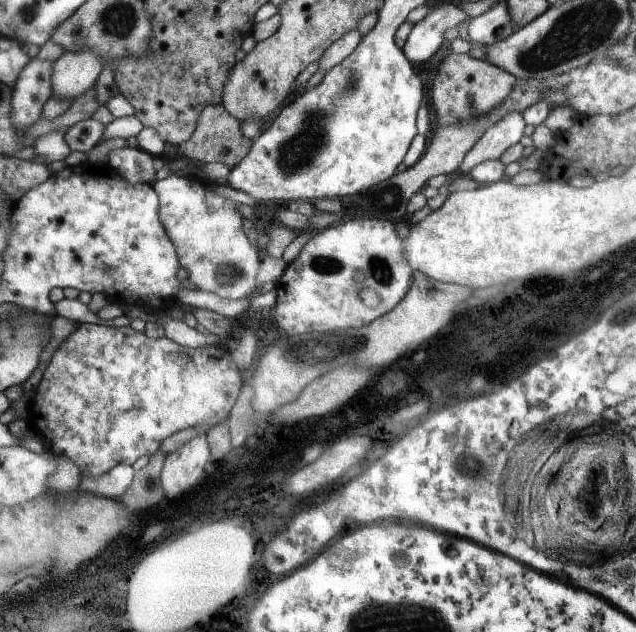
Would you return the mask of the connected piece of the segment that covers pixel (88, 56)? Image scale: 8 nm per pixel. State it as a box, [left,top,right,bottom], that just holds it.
[53,51,102,102]

